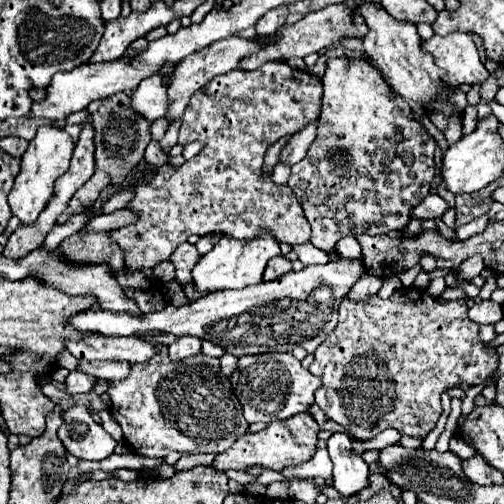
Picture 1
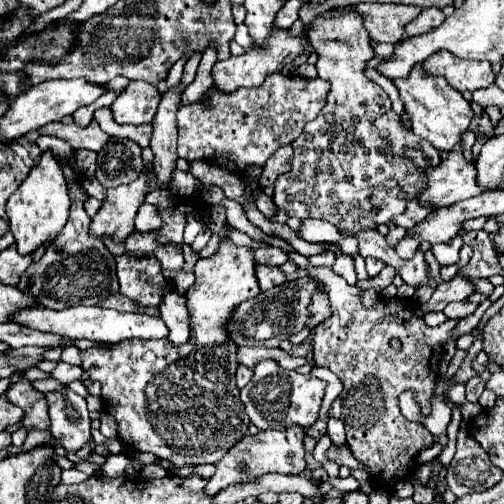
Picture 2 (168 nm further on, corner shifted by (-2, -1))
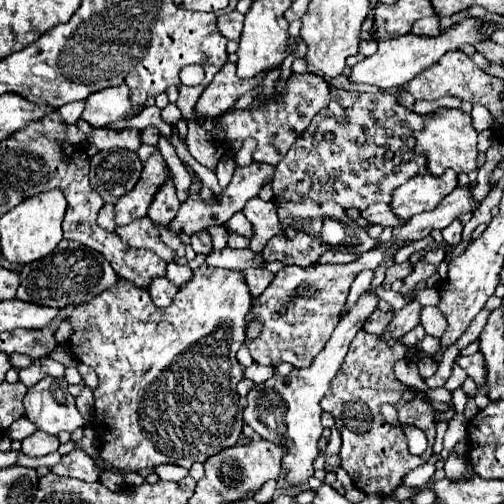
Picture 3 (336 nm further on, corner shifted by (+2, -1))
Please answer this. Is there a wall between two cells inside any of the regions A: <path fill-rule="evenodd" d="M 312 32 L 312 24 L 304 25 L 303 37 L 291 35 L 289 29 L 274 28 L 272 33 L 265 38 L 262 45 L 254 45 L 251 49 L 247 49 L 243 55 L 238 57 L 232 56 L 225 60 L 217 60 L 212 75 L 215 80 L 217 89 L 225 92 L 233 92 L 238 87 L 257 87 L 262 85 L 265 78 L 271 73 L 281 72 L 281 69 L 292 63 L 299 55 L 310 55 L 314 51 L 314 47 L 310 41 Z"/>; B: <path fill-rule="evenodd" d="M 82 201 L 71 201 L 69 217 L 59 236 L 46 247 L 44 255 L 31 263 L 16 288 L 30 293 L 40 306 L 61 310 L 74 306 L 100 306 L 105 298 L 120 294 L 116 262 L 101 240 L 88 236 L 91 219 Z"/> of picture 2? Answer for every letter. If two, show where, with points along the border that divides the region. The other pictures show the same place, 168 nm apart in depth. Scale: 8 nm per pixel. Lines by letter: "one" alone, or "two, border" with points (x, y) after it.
A: one
B: one

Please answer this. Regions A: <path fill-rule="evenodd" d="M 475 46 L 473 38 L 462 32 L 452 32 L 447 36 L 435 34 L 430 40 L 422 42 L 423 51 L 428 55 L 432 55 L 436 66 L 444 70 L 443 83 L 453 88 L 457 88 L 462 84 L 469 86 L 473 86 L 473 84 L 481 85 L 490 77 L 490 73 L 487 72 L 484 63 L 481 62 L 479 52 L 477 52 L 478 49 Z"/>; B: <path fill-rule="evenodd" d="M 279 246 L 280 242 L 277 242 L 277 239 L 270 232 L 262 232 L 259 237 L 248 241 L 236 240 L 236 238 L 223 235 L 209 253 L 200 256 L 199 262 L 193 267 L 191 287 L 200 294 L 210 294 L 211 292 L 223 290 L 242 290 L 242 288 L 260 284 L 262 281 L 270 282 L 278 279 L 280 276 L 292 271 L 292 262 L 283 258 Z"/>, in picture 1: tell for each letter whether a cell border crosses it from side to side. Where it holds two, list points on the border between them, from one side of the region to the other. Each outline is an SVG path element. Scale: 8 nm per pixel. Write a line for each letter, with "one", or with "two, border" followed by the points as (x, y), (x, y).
A: one
B: two, border (280, 255), (276, 255), (266, 264), (262, 272), (262, 280)

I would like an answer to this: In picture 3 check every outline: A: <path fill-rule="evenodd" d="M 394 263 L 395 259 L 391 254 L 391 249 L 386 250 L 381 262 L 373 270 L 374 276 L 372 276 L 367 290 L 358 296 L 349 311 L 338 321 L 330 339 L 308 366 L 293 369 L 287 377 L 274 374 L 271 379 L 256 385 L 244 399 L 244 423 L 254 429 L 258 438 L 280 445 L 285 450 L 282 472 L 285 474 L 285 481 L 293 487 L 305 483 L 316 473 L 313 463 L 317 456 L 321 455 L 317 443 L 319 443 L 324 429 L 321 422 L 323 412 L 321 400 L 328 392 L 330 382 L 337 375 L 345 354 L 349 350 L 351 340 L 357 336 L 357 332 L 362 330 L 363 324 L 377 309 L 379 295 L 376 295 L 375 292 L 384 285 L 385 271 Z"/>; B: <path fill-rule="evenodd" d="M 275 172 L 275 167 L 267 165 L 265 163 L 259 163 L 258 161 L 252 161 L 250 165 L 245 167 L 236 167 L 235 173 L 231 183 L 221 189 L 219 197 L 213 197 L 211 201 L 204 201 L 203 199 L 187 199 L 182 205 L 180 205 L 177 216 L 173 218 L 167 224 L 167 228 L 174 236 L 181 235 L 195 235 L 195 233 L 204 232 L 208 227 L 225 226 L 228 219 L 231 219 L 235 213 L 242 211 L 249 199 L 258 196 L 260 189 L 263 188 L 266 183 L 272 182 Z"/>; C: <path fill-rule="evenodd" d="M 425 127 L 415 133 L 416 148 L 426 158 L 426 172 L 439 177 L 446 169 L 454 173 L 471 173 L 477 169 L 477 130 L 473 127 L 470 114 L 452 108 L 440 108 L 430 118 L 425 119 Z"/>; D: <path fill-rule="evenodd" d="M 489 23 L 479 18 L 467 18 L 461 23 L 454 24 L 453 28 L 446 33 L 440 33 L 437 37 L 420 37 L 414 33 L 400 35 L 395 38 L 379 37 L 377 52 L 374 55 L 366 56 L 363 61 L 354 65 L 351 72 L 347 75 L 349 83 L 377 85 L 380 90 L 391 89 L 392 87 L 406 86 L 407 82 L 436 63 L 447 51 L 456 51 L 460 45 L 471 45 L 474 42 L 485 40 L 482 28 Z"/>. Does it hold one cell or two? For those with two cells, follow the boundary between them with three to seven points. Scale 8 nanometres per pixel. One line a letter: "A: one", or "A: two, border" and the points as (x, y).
A: one
B: one
C: one
D: one

